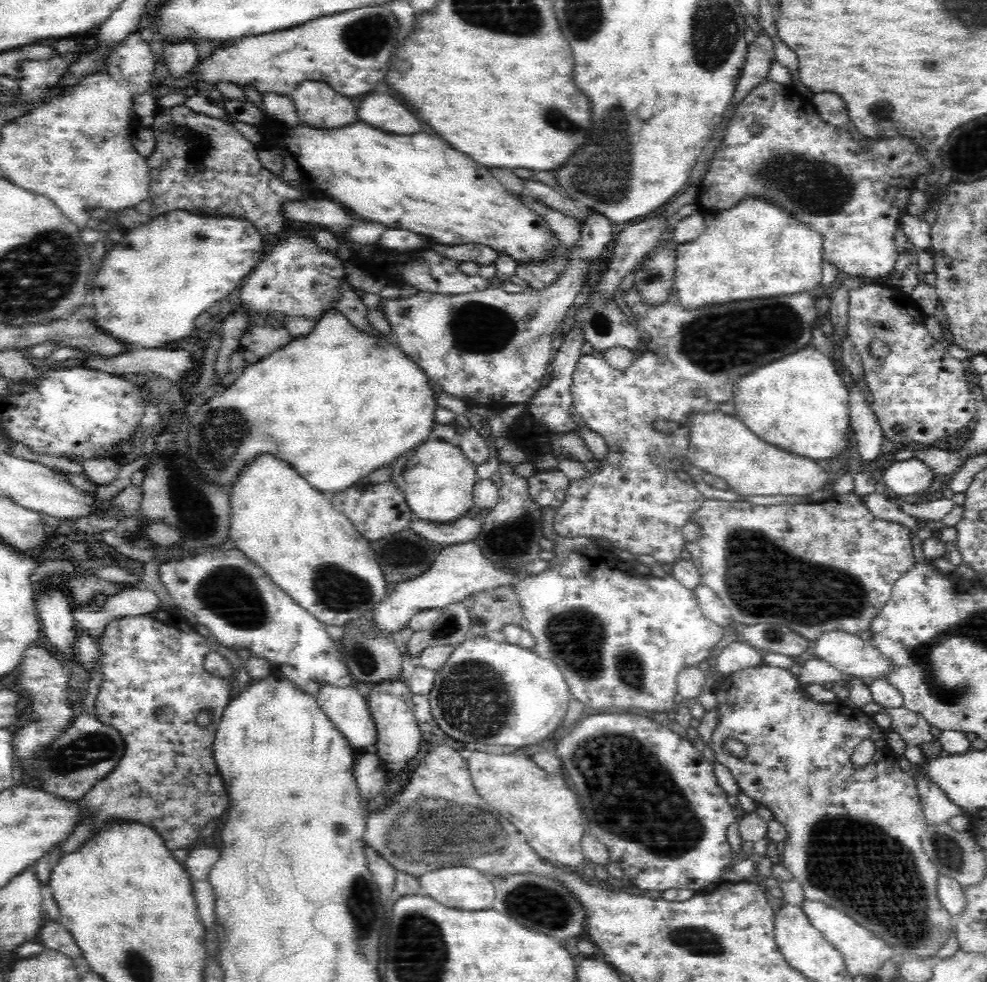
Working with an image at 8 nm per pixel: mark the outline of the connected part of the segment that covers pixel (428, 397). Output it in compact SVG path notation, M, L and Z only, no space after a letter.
M338 310L325 311L321 320L317 322L315 330L310 335L300 335L294 337L288 344L277 348L272 354L264 356L257 363L246 367L243 373L222 392L220 396L210 397L210 400L202 406L198 416L194 416L192 424L194 426L220 426L220 428L194 428L190 430L190 461L192 465L204 474L208 480L218 482L218 484L230 484L234 482L238 475L244 470L249 462L259 454L270 453L277 460L285 462L296 472L297 476L304 478L314 489L326 495L330 493L340 493L348 490L352 485L360 480L364 480L370 473L374 473L380 467L386 467L399 456L410 453L420 443L429 437L437 421L436 414L436 392L430 387L428 375L401 350L394 346L386 338L360 331L348 318Z

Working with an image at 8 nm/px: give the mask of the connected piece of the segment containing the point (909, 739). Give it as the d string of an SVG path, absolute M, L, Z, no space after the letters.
M904 706L885 707L884 714L888 714L892 719L890 729L898 732L904 742L920 746L924 742L934 740L930 733L931 724L921 714L912 712Z

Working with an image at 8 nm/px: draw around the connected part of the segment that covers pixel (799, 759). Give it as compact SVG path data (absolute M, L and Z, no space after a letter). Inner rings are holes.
M760 664L758 666L748 666L742 668L738 672L730 676L725 676L721 685L714 689L717 696L717 710L719 719L716 727L711 735L710 746L715 754L716 764L729 768L732 776L734 776L740 792L749 796L757 806L767 807L772 811L773 818L780 821L788 831L788 836L784 845L783 865L792 873L792 878L798 881L805 894L805 898L809 901L820 901L826 906L836 908L840 912L846 912L850 918L856 922L860 922L862 926L868 926L868 930L873 931L880 938L886 939L888 944L894 947L896 953L902 953L906 958L921 959L924 961L930 956L934 956L942 944L946 944L948 940L955 936L952 926L952 918L954 917L940 903L936 890L938 890L938 878L941 875L938 867L930 861L930 857L926 855L924 847L922 847L922 832L927 822L924 818L924 810L921 804L920 793L918 793L917 776L904 772L898 763L898 757L892 751L890 745L886 741L887 731L878 727L874 722L873 716L862 711L861 708L851 708L840 702L821 703L814 699L804 698L804 687L798 681L798 678L789 670L778 668L778 666L767 666ZM728 738L734 738L738 742L742 742L746 747L746 756L742 758L733 756L728 750L724 749L724 742ZM864 740L876 741L876 750L871 762L863 767L854 768L850 762L850 756L854 754L854 750L860 746L860 742Z

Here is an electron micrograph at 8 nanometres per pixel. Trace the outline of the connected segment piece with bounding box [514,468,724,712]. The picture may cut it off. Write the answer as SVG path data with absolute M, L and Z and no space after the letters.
M557 468L548 471L536 472L528 478L528 496L533 504L536 504L541 512L542 535L548 538L548 546L552 546L552 558L548 558L548 566L544 566L544 571L535 576L528 576L524 580L514 584L514 590L520 599L521 612L528 622L528 630L533 634L536 644L532 650L541 658L547 659L558 666L558 669L564 675L565 681L569 686L569 691L573 698L583 702L585 706L590 708L598 708L598 710L608 710L608 712L624 712L630 708L642 708L642 710L652 710L652 712L671 711L674 706L674 696L677 694L677 678L684 669L690 669L692 666L697 667L703 661L709 661L710 651L722 636L724 636L724 627L710 620L699 606L697 597L692 590L682 586L673 575L665 577L654 577L652 575L645 576L639 573L634 574L632 570L628 570L628 566L624 562L616 562L616 558L612 558L612 554L604 554L603 548L592 543L592 538L588 537L571 537L563 538L556 535L553 530L552 519L555 517L556 509L563 504L563 500L567 496L567 490L570 488L571 480Z

